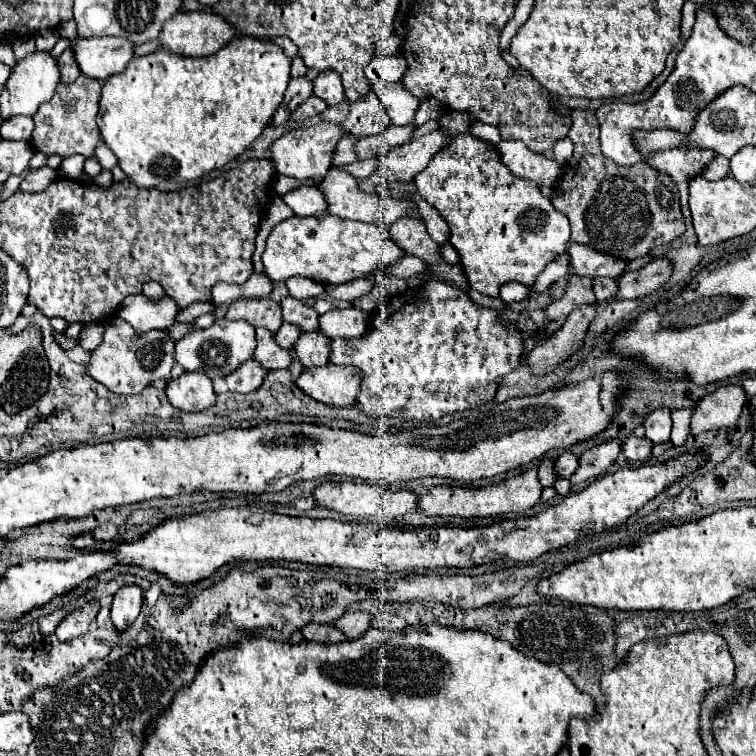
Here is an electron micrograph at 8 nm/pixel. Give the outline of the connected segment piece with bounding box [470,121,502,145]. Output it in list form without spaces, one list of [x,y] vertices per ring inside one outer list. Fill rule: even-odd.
[[[480,121],[472,125],[470,133],[472,133],[474,137],[482,139],[482,141],[488,141],[488,143],[492,143],[492,145],[498,145],[498,143],[502,141],[502,137],[500,137],[500,133],[498,133],[498,129],[496,129],[496,127],[490,127],[490,125],[486,125],[486,123],[480,123]]]

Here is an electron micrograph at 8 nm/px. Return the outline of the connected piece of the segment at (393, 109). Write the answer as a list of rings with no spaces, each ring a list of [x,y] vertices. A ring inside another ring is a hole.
[[[376,83],[378,99],[394,125],[408,125],[414,119],[420,99],[414,97],[402,83]]]

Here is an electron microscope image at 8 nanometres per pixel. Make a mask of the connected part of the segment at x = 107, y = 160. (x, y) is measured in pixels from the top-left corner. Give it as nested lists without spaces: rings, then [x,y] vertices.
[[[100,143],[98,149],[96,149],[94,153],[96,153],[94,159],[102,165],[102,169],[112,169],[112,167],[116,165],[116,157],[114,157],[114,153],[112,153],[104,143]]]

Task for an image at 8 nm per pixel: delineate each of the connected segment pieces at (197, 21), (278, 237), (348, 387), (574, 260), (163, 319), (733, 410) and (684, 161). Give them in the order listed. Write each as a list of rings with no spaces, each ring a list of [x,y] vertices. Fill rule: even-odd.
[[[194,11],[194,13],[176,13],[176,17],[172,17],[172,21],[168,21],[168,25],[164,25],[164,33],[160,33],[158,41],[162,43],[164,49],[178,53],[178,55],[190,55],[190,57],[204,57],[204,55],[212,55],[216,51],[220,51],[222,47],[226,47],[230,41],[242,37],[234,25],[230,25],[230,21],[224,21],[224,17],[218,17],[216,13],[210,11]]]
[[[290,217],[278,223],[262,255],[264,273],[272,281],[286,281],[290,277],[308,277],[322,285],[340,285],[354,281],[380,265],[392,265],[400,261],[406,253],[394,243],[388,229],[376,223],[344,221],[340,217]]]
[[[324,365],[304,369],[302,375],[296,379],[296,385],[304,389],[312,399],[324,401],[328,405],[354,405],[356,395],[360,391],[362,371],[350,365]]]
[[[570,243],[568,253],[570,253],[572,273],[582,275],[582,277],[590,277],[590,279],[594,279],[594,277],[618,279],[628,265],[628,261],[612,257],[608,253],[600,253],[588,245]]]
[[[142,293],[126,297],[118,309],[118,315],[138,333],[146,333],[150,329],[166,329],[176,323],[178,313],[180,307],[172,297],[164,295],[154,301]]]
[[[726,385],[706,395],[694,411],[692,433],[732,427],[746,405],[746,391],[740,385]]]
[[[670,149],[652,153],[646,163],[658,169],[660,173],[668,173],[676,183],[682,183],[700,175],[702,167],[706,167],[712,159],[714,153],[704,149]]]

